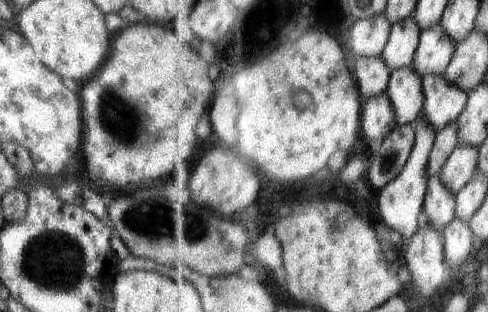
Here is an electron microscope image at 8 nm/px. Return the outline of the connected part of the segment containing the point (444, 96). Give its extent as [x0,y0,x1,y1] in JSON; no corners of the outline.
[424,74,469,132]

